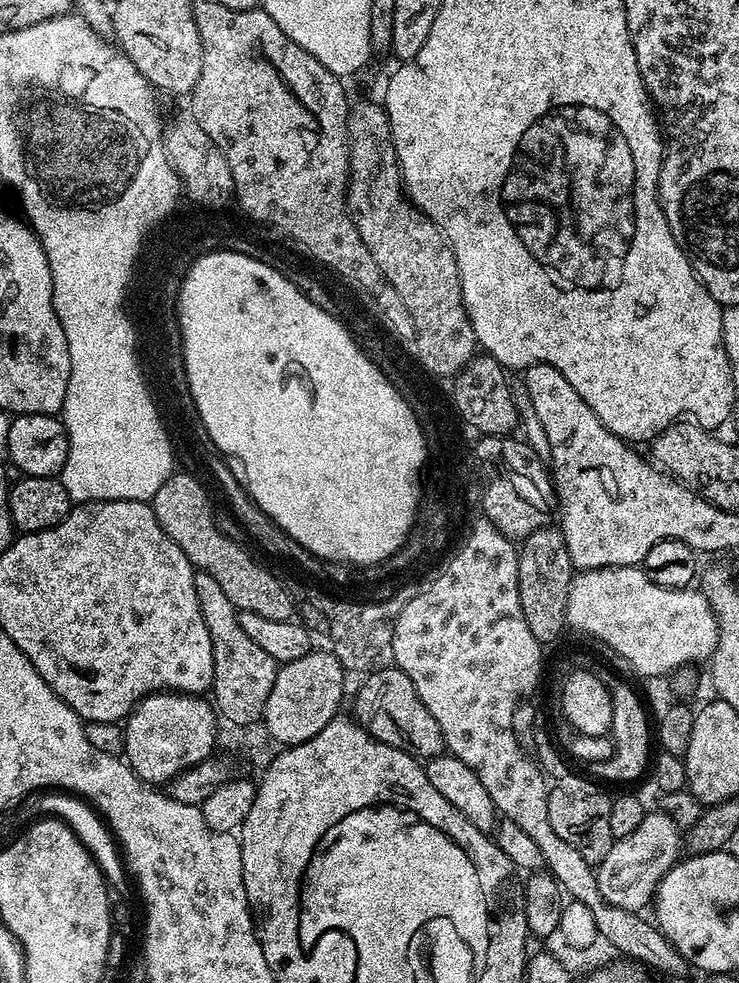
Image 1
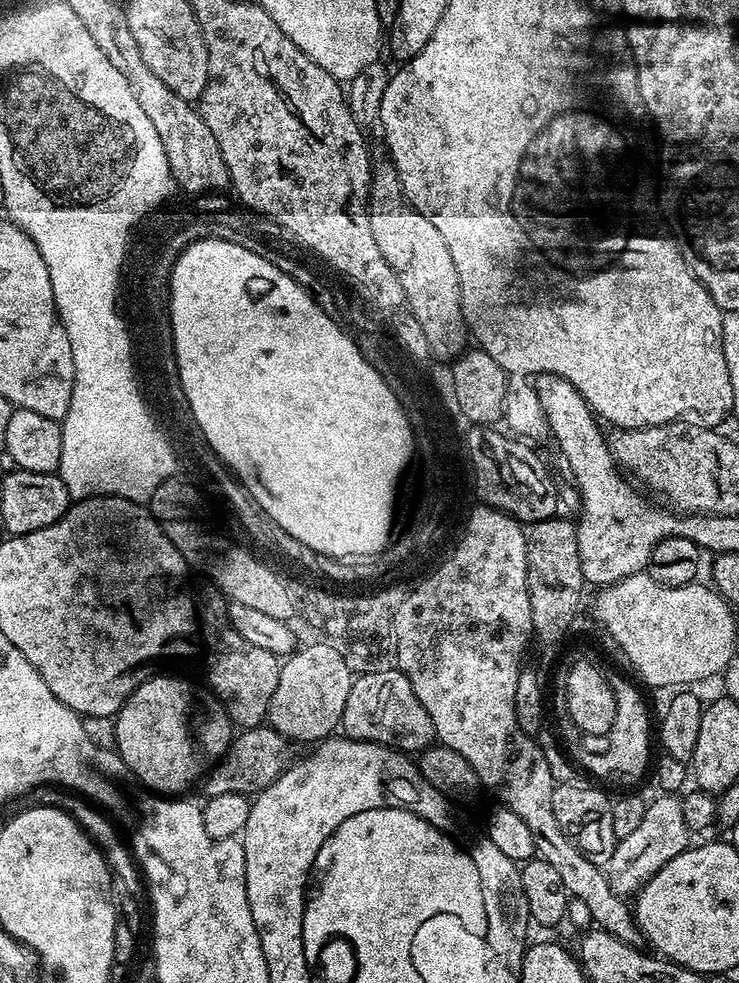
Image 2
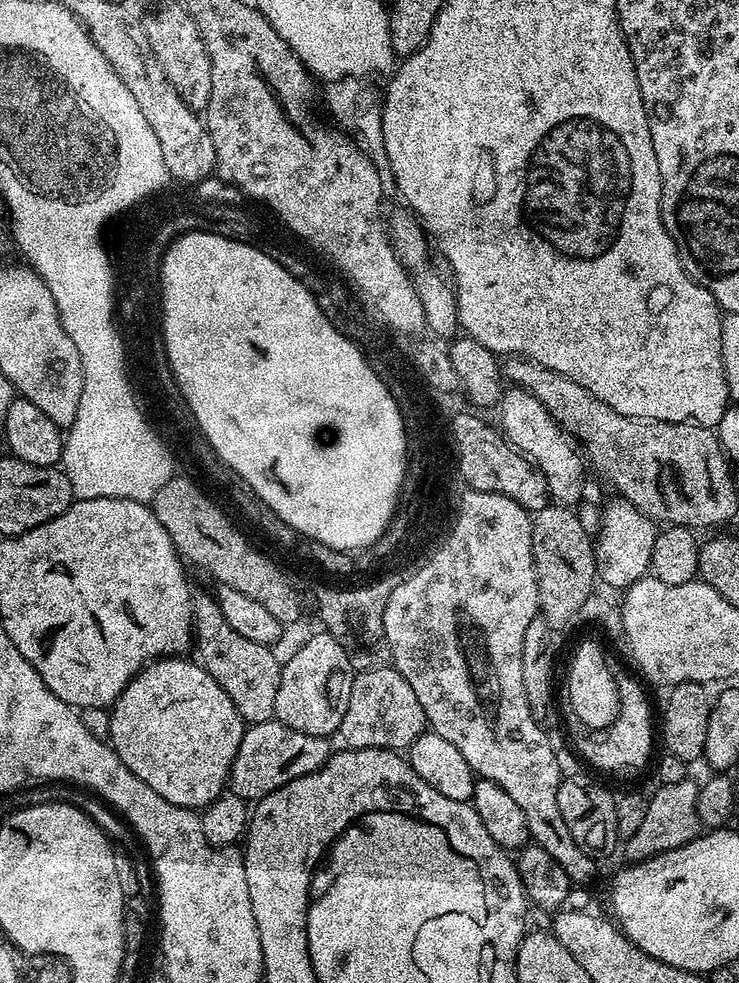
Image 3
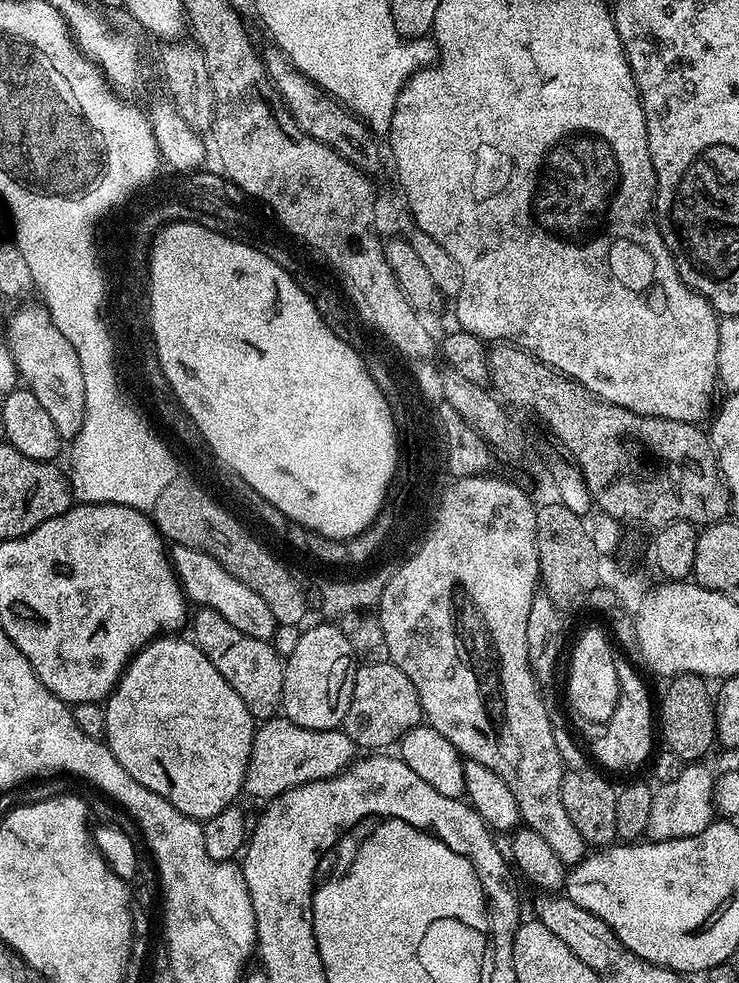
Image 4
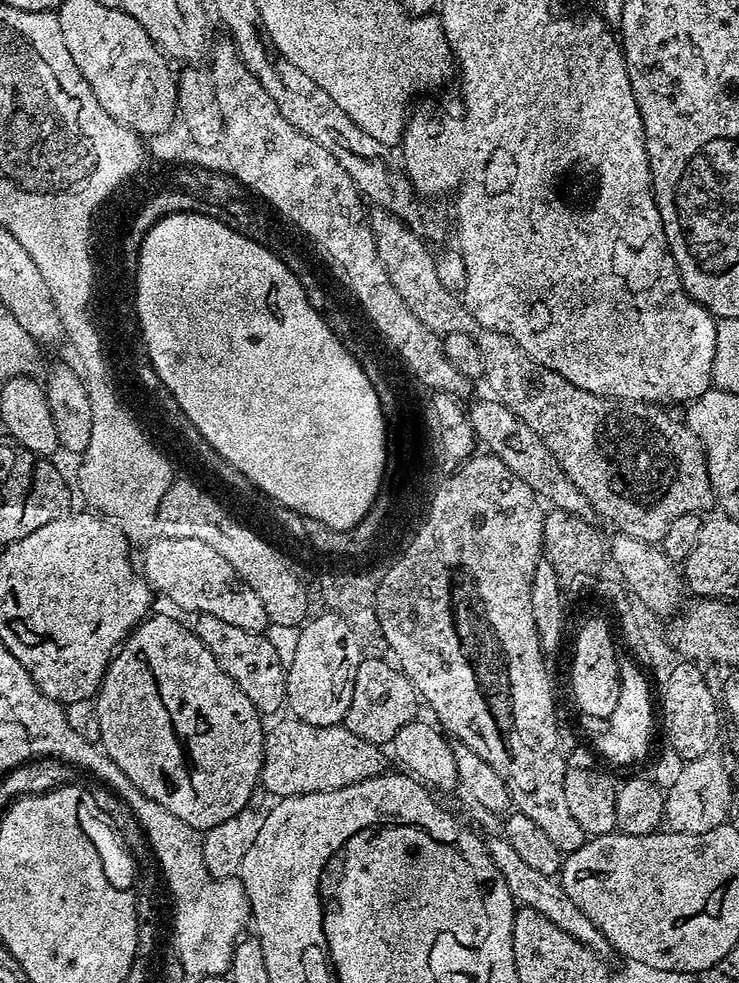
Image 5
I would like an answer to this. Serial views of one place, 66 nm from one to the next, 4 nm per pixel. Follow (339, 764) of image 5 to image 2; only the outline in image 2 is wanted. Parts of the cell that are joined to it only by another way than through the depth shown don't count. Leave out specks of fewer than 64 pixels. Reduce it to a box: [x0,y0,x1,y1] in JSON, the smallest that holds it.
[203,726,294,797]

